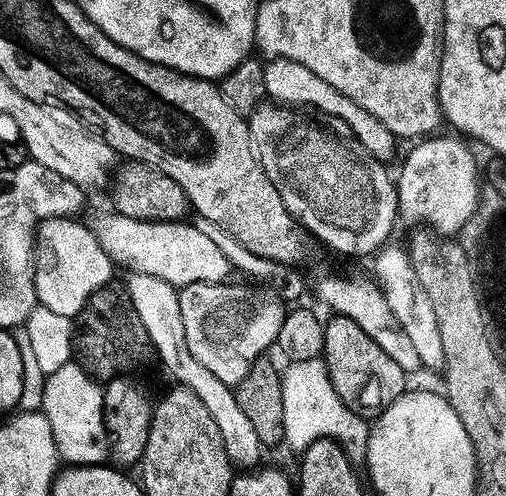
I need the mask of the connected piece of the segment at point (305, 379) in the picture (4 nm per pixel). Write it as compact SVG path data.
M323 359L292 360L289 365L288 369L283 369L280 378L284 444L300 454L315 440L333 440L344 447L345 454L352 461L363 461L368 455L369 421L338 398Z

